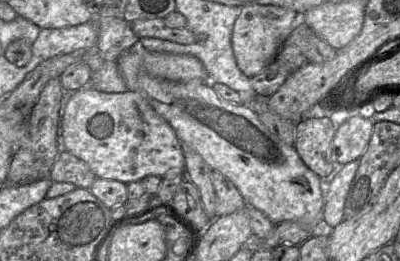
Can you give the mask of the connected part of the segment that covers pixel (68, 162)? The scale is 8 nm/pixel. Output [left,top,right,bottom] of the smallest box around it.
[48,150,97,190]

